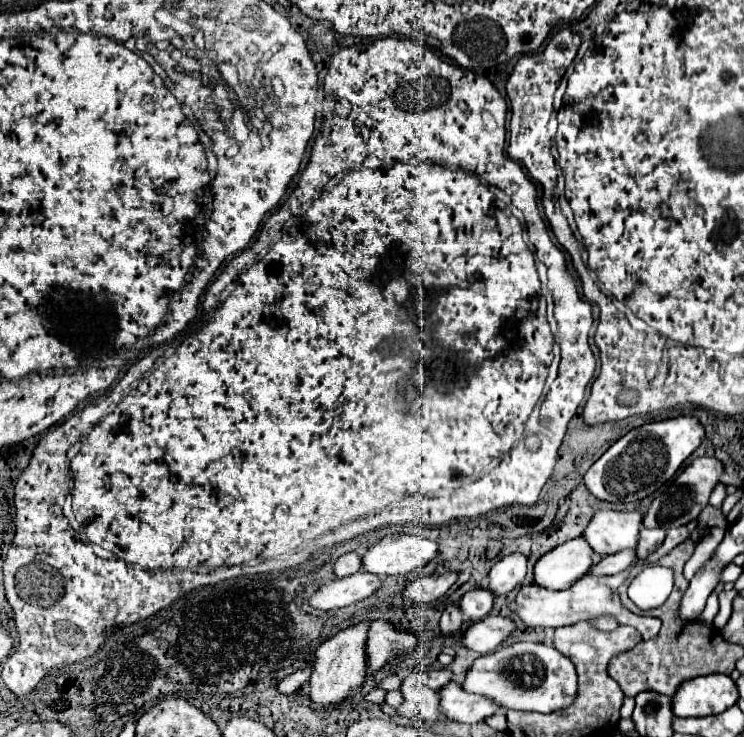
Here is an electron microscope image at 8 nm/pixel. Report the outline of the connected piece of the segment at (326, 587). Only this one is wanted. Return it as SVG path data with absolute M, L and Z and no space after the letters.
M355 572L345 578L335 578L329 584L323 584L309 596L311 608L317 610L335 610L359 602L371 596L381 586L381 580L369 572Z

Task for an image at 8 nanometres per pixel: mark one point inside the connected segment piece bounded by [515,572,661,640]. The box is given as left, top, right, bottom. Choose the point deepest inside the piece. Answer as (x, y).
(592, 595)

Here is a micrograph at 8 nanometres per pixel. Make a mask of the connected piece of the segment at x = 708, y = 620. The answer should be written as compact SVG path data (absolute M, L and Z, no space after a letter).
M717 590L709 596L709 600L707 600L707 606L705 606L705 610L703 610L703 614L697 618L697 622L703 622L703 624L707 624L707 626L713 626L713 618L715 618L715 614L717 614L717 610L719 610L719 602L717 602Z

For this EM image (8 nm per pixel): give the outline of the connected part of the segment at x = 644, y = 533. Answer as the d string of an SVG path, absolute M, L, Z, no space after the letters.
M641 528L639 532L639 540L637 540L637 560L645 560L649 554L653 554L659 546L661 546L661 540L665 538L665 530L657 528L657 530L647 530L647 528Z

